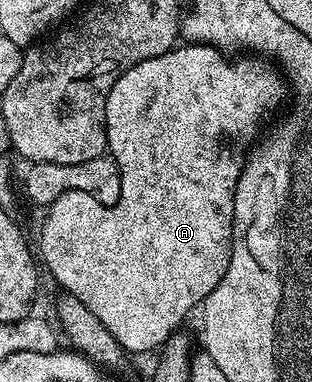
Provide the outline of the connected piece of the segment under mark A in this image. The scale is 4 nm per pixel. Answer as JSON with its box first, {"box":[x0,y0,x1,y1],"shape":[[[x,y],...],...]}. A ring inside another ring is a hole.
{"box":[37,42,288,354],"shape":[[[186,42],[186,43],[183,43],[183,44],[182,44],[182,45],[181,45],[181,46],[175,46],[175,47],[173,47],[173,48],[171,48],[171,49],[170,49],[170,51],[168,51],[168,52],[165,52],[165,53],[164,53],[164,54],[160,54],[160,55],[159,55],[159,56],[157,56],[157,57],[156,57],[156,58],[148,58],[148,59],[147,59],[147,60],[145,60],[145,61],[144,61],[144,62],[140,62],[140,63],[139,63],[139,64],[133,64],[133,66],[131,66],[131,68],[130,68],[130,69],[129,69],[129,70],[127,70],[127,71],[126,71],[126,72],[125,72],[125,74],[124,74],[124,75],[122,75],[122,76],[121,76],[121,77],[120,77],[120,79],[119,79],[119,80],[117,80],[117,82],[115,82],[115,84],[114,84],[114,85],[113,85],[113,86],[112,86],[112,90],[111,90],[111,91],[110,91],[110,93],[109,93],[109,94],[108,94],[108,98],[107,98],[107,99],[106,99],[106,146],[107,146],[107,149],[108,149],[108,152],[109,152],[109,155],[111,155],[111,156],[113,156],[113,158],[114,158],[114,160],[115,160],[115,161],[116,161],[116,162],[117,162],[117,164],[118,164],[118,169],[119,169],[119,170],[120,170],[120,178],[121,178],[121,179],[122,179],[122,189],[121,189],[121,190],[120,190],[120,194],[119,194],[119,195],[118,195],[118,198],[117,198],[117,200],[115,200],[115,201],[113,201],[113,203],[111,203],[111,204],[109,204],[109,203],[106,203],[106,202],[103,202],[103,201],[101,201],[101,200],[99,200],[99,199],[98,199],[98,197],[96,197],[96,196],[93,196],[93,195],[92,195],[92,194],[88,194],[88,193],[87,193],[87,192],[69,192],[69,193],[68,193],[68,194],[60,194],[60,198],[56,198],[56,202],[52,202],[52,203],[51,203],[51,204],[50,204],[50,205],[48,205],[48,207],[47,207],[47,208],[46,208],[46,209],[45,209],[45,212],[46,212],[46,221],[44,221],[44,222],[43,222],[43,224],[42,224],[42,237],[40,237],[40,238],[39,238],[39,240],[38,240],[38,248],[39,248],[39,249],[38,249],[38,248],[37,248],[37,251],[38,251],[38,252],[39,252],[39,253],[40,253],[40,260],[41,260],[41,263],[42,263],[42,264],[43,264],[43,265],[44,265],[44,268],[45,268],[45,264],[44,264],[44,263],[46,263],[46,268],[47,268],[47,270],[48,270],[48,271],[50,271],[50,272],[51,272],[51,274],[52,274],[52,275],[54,275],[54,280],[55,280],[55,282],[56,282],[56,283],[58,283],[58,284],[59,284],[59,286],[60,286],[60,287],[62,287],[62,289],[61,289],[61,291],[62,291],[62,292],[63,292],[63,293],[66,293],[66,294],[69,294],[69,295],[71,295],[71,296],[75,296],[75,297],[76,297],[76,298],[80,298],[80,302],[84,302],[84,306],[88,306],[88,310],[92,310],[92,314],[96,314],[96,318],[100,318],[100,322],[104,322],[104,326],[105,326],[105,327],[106,327],[106,329],[107,329],[107,330],[108,330],[108,334],[112,334],[112,338],[116,338],[116,342],[120,342],[120,346],[121,346],[121,347],[122,347],[122,348],[125,348],[125,349],[126,349],[126,351],[127,351],[127,353],[130,353],[130,354],[134,354],[134,352],[150,352],[150,351],[152,351],[152,350],[153,350],[153,348],[154,348],[154,351],[155,351],[155,350],[158,350],[158,349],[161,349],[161,347],[162,347],[162,345],[163,345],[163,344],[165,344],[165,343],[166,343],[166,340],[167,340],[167,338],[169,338],[169,336],[171,336],[171,334],[172,334],[172,333],[173,333],[173,332],[176,332],[176,331],[179,331],[179,329],[181,329],[181,328],[182,328],[182,327],[183,327],[183,325],[182,325],[182,323],[184,323],[184,322],[185,322],[185,320],[186,320],[186,315],[188,315],[188,314],[189,314],[189,312],[190,312],[190,311],[192,311],[192,310],[193,310],[193,308],[194,308],[194,311],[195,311],[195,309],[197,309],[197,308],[198,308],[198,307],[199,307],[199,306],[200,306],[200,305],[202,305],[202,304],[203,304],[203,302],[204,302],[204,301],[206,301],[206,299],[207,299],[207,298],[208,298],[208,294],[212,294],[212,290],[216,290],[216,286],[220,286],[220,278],[224,278],[224,274],[225,274],[225,273],[226,273],[226,271],[227,271],[227,270],[228,270],[228,262],[229,262],[229,261],[230,261],[230,251],[231,251],[231,250],[232,250],[232,242],[233,242],[233,241],[234,241],[234,191],[235,191],[235,190],[236,190],[236,186],[237,186],[237,185],[238,185],[238,179],[239,179],[239,178],[240,178],[240,174],[241,174],[241,173],[242,173],[242,167],[244,167],[244,165],[245,165],[245,164],[246,164],[246,158],[247,158],[247,156],[249,156],[249,155],[250,155],[250,153],[251,153],[251,151],[252,151],[252,149],[253,149],[253,148],[254,148],[254,147],[255,147],[255,144],[256,144],[256,141],[257,141],[257,140],[258,140],[258,139],[259,139],[259,136],[260,136],[260,133],[258,133],[258,131],[260,131],[260,130],[261,130],[261,128],[262,128],[262,119],[264,119],[264,118],[265,118],[265,116],[270,116],[270,115],[272,115],[272,114],[273,114],[273,112],[274,112],[274,111],[276,111],[276,110],[277,110],[277,108],[278,108],[278,107],[280,107],[280,106],[281,106],[281,104],[282,104],[282,99],[284,99],[284,98],[285,98],[285,96],[286,96],[286,92],[287,92],[287,93],[288,93],[288,84],[287,84],[287,81],[286,81],[286,80],[285,80],[285,79],[284,79],[284,76],[283,76],[283,73],[282,73],[282,72],[281,72],[281,71],[279,71],[279,69],[278,69],[278,68],[277,68],[277,67],[275,67],[275,65],[274,65],[274,64],[273,64],[273,63],[270,63],[270,62],[267,62],[267,61],[266,61],[266,60],[265,60],[265,59],[262,59],[262,58],[259,58],[259,57],[258,57],[258,56],[257,56],[257,55],[254,55],[254,54],[238,54],[238,55],[235,55],[235,56],[238,56],[238,57],[236,57],[236,58],[235,58],[235,60],[229,60],[229,58],[228,58],[228,57],[226,57],[226,56],[229,56],[229,55],[227,55],[227,53],[226,53],[226,52],[225,52],[225,51],[223,51],[223,49],[221,49],[221,48],[214,48],[214,47],[213,47],[213,46],[212,46],[212,45],[211,45],[211,44],[192,44],[192,43],[189,43],[189,42]]]}

